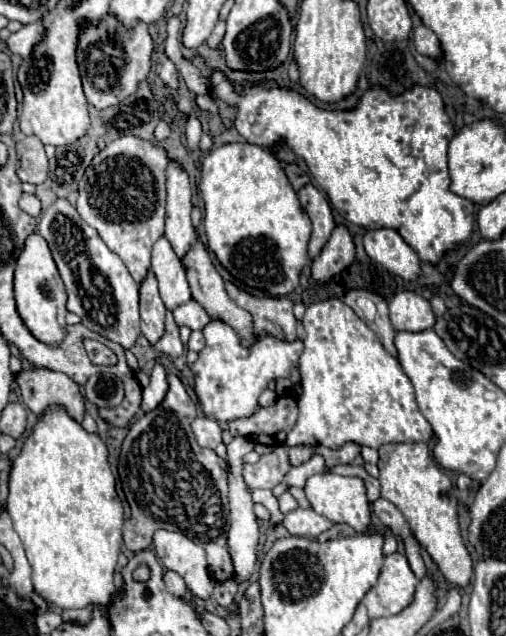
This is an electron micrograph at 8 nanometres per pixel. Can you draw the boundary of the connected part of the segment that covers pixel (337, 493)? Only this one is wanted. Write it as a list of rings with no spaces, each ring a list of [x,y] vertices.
[[[329,469],[311,475],[303,487],[311,509],[323,517],[327,517],[331,523],[349,523],[357,533],[363,533],[371,525],[371,511],[369,501],[365,495],[365,485],[359,477],[343,477],[337,473],[331,473]]]

